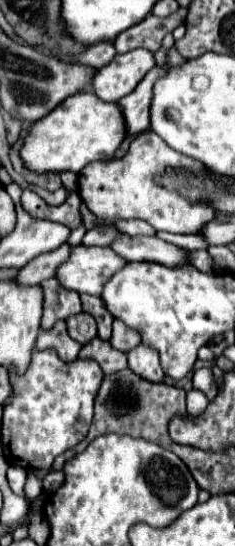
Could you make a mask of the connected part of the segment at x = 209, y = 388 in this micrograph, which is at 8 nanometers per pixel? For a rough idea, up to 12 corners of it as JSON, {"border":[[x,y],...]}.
{"border":[[201,367],[193,375],[193,387],[207,395],[209,403],[215,399],[213,373]]}

